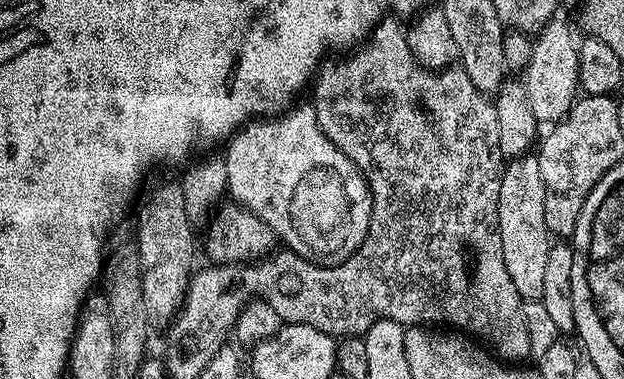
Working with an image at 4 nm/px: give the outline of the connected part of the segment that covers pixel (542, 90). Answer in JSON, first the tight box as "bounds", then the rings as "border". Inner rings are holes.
{"bounds":[521,19,580,123],"border":[[[553,19],[539,30],[531,46],[529,63],[521,73],[521,80],[527,86],[529,107],[533,107],[535,120],[540,123],[560,121],[577,99],[580,38],[575,37],[574,28],[571,30],[565,22],[559,20]]]}

